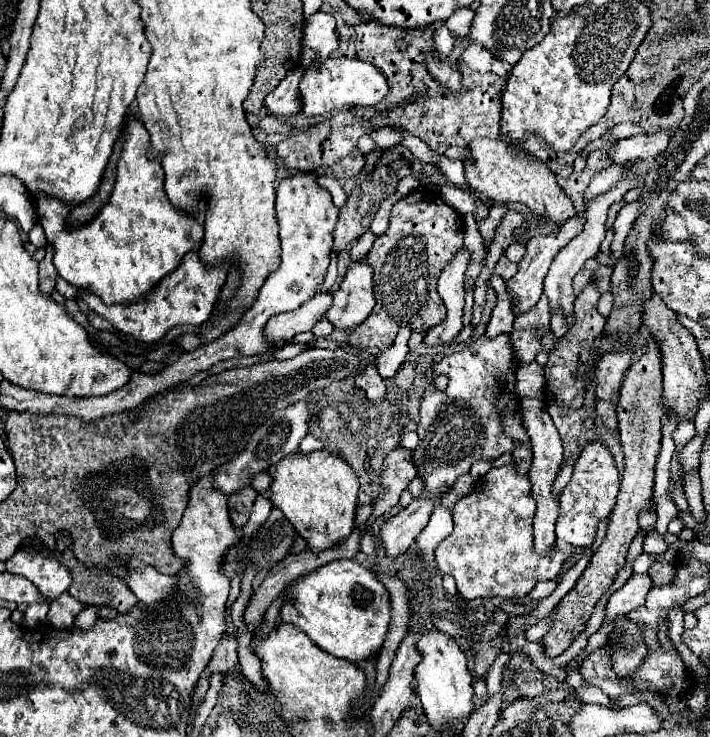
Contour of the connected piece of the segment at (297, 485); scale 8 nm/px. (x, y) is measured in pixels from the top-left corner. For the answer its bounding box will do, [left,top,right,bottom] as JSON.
[267,450,359,552]

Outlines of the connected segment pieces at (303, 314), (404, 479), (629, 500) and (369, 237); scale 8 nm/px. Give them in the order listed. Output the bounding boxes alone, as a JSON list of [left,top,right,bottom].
[[265,292,331,344],[369,448,415,522],[539,338,663,658],[351,230,375,260]]

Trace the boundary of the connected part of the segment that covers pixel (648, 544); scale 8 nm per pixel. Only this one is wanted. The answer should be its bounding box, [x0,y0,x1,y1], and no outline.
[643,532,669,554]

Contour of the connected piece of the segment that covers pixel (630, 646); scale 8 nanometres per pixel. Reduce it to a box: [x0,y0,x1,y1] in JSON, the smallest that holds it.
[607,614,649,676]

